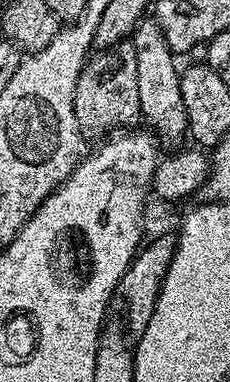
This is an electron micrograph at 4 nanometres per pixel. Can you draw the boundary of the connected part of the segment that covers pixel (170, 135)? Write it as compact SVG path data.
M142 19L131 38L137 58L135 68L139 79L139 107L144 124L155 134L158 142L173 145L176 141L186 140L189 132L187 111L183 107L181 94L181 73L175 62L175 54L165 42L165 33L156 20Z

